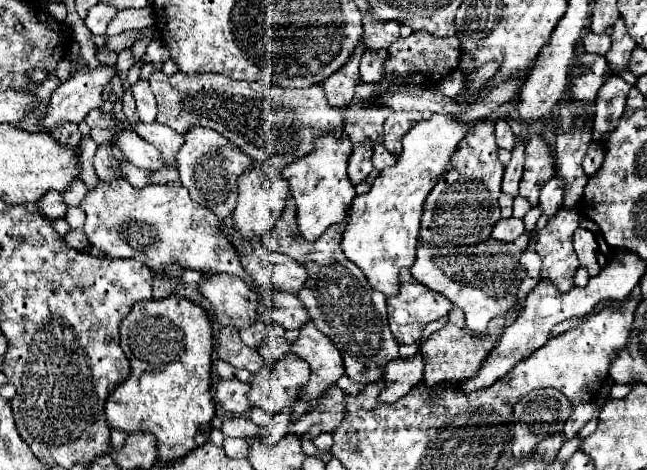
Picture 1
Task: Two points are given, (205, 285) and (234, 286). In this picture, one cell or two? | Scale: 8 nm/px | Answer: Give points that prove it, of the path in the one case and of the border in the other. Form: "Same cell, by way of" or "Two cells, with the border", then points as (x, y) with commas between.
Same cell, by way of (220, 287)

